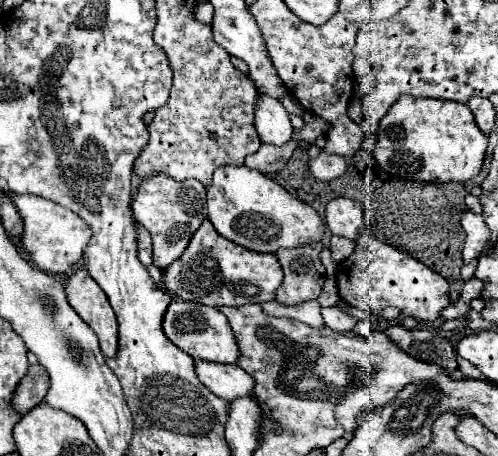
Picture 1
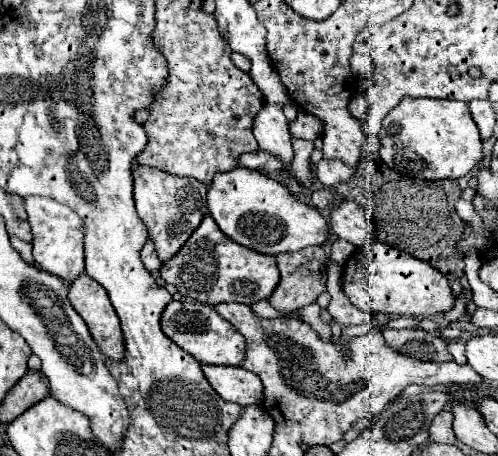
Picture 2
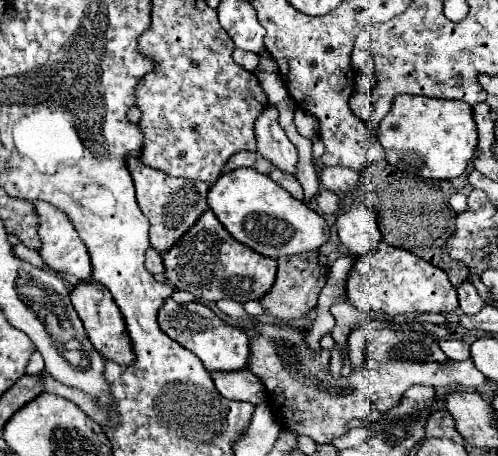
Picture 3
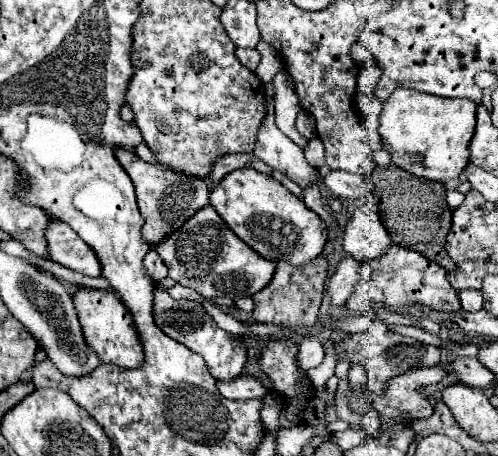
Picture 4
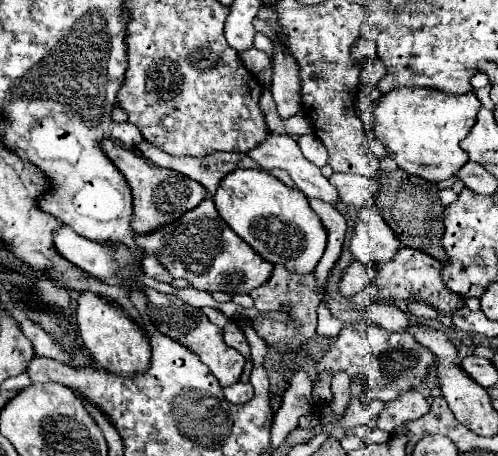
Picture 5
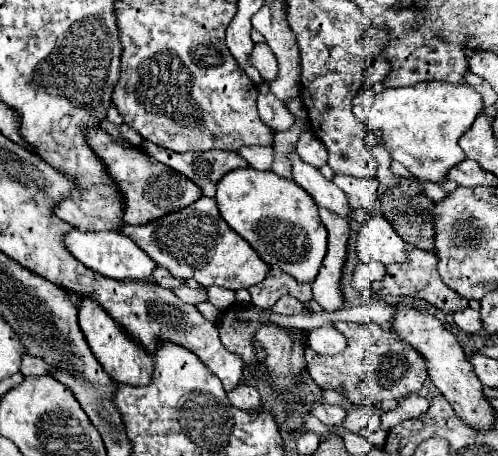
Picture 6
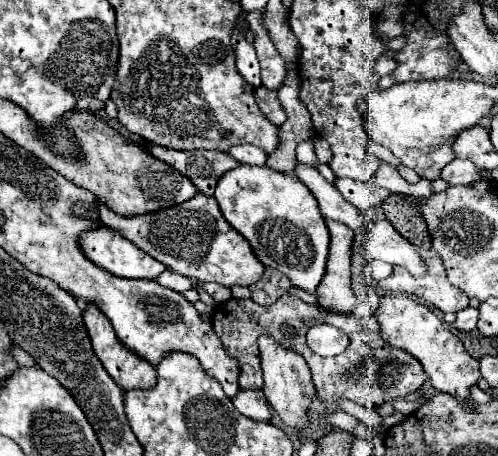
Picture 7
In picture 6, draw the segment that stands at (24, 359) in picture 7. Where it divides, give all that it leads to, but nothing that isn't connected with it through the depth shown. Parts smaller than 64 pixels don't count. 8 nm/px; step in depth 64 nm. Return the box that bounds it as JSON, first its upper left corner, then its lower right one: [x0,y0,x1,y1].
[20,356,48,376]

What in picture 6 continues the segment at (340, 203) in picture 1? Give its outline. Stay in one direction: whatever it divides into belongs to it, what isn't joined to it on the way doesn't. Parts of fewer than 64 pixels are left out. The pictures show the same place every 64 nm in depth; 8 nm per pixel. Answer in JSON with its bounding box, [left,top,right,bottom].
[358,216,408,264]

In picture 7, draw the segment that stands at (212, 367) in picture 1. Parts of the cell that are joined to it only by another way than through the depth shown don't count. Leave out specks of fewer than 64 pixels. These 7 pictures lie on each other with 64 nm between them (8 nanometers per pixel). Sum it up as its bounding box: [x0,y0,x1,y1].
[232,390,272,422]

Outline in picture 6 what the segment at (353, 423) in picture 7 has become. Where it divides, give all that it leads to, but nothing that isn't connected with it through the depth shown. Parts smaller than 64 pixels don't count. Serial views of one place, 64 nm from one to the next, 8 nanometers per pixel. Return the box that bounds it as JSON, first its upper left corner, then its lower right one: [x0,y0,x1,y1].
[312,404,346,426]

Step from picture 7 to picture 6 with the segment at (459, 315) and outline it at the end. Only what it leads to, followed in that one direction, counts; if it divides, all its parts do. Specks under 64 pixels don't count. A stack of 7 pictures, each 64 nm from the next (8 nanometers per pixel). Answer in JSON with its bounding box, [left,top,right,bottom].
[454,308,482,334]

